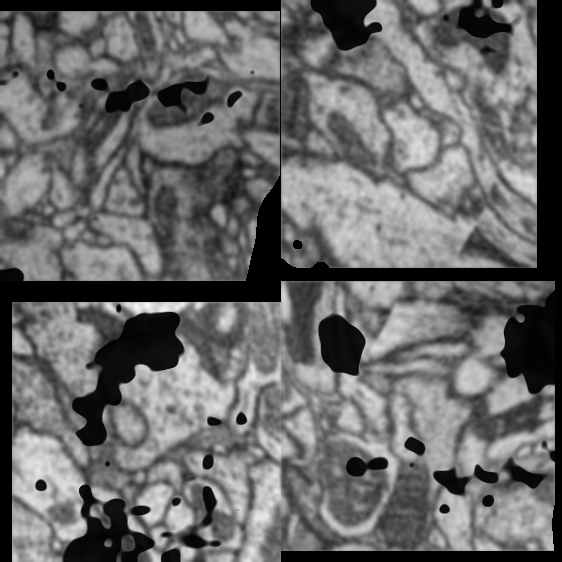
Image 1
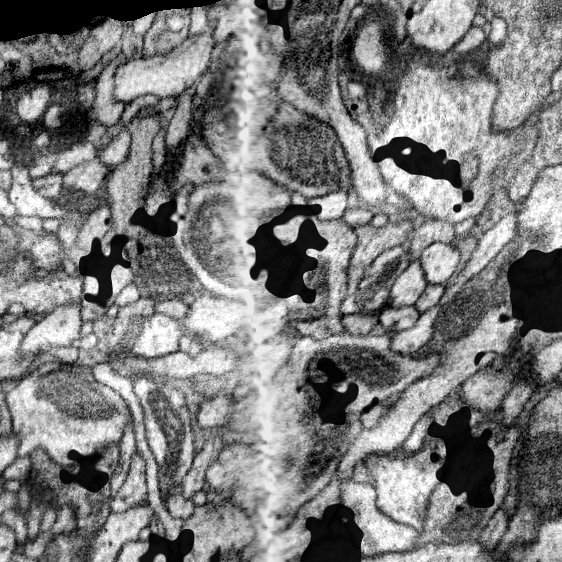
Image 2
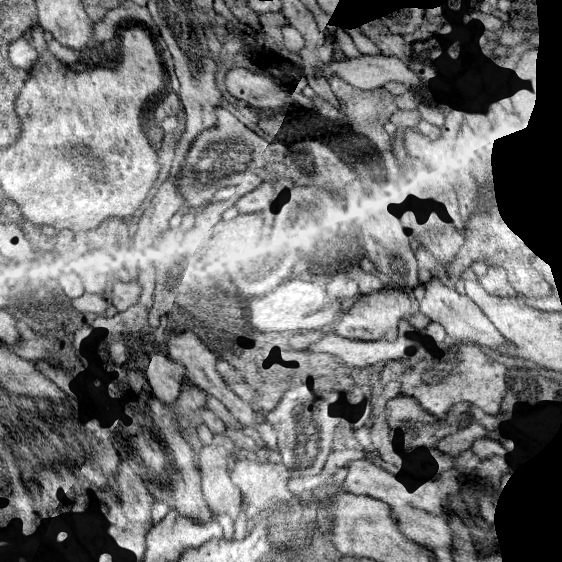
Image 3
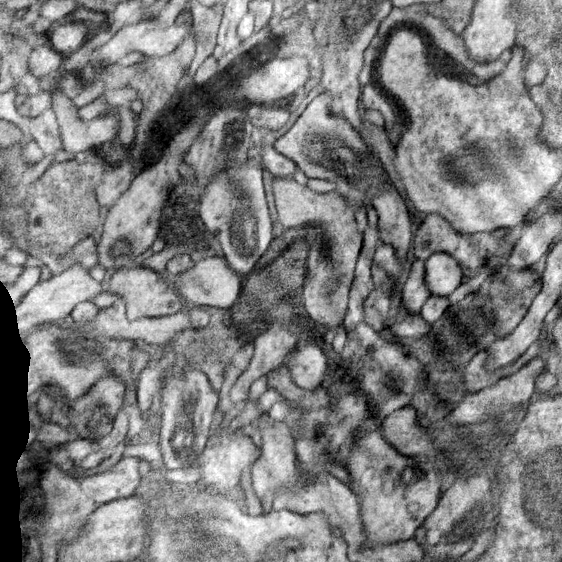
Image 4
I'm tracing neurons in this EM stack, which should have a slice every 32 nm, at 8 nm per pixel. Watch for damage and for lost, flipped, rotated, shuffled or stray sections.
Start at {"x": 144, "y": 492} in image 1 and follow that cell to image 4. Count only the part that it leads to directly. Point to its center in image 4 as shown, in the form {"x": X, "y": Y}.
{"x": 442, "y": 274}

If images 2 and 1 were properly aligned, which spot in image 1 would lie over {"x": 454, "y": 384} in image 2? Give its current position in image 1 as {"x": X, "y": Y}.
{"x": 384, "y": 43}

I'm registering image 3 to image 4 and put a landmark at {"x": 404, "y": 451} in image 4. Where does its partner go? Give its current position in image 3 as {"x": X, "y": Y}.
{"x": 101, "y": 481}

